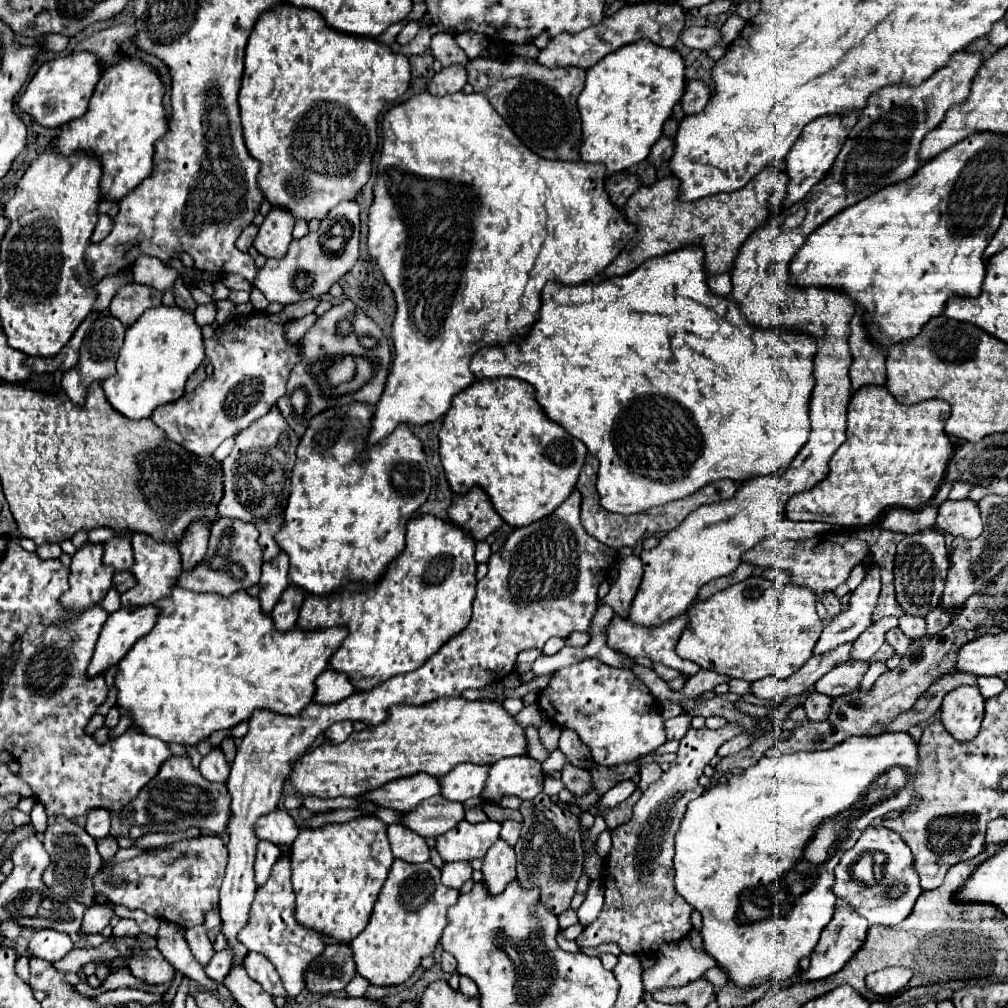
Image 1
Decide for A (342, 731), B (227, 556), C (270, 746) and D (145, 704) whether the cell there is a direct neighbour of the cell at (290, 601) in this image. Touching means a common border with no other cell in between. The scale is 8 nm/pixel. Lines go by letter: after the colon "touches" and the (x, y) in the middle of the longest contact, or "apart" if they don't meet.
A: apart
B: apart
C: apart
D: touches (276, 628)

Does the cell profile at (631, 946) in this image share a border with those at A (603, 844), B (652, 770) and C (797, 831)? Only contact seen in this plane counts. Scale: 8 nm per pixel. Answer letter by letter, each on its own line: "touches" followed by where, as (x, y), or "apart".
A: touches (610, 846)
B: touches (654, 782)
C: touches (674, 854)

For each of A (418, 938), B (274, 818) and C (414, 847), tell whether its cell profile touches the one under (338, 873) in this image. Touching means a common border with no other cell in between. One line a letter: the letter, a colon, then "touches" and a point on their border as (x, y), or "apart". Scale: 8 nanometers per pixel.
A: touches (374, 902)
B: touches (295, 837)
C: touches (389, 843)

